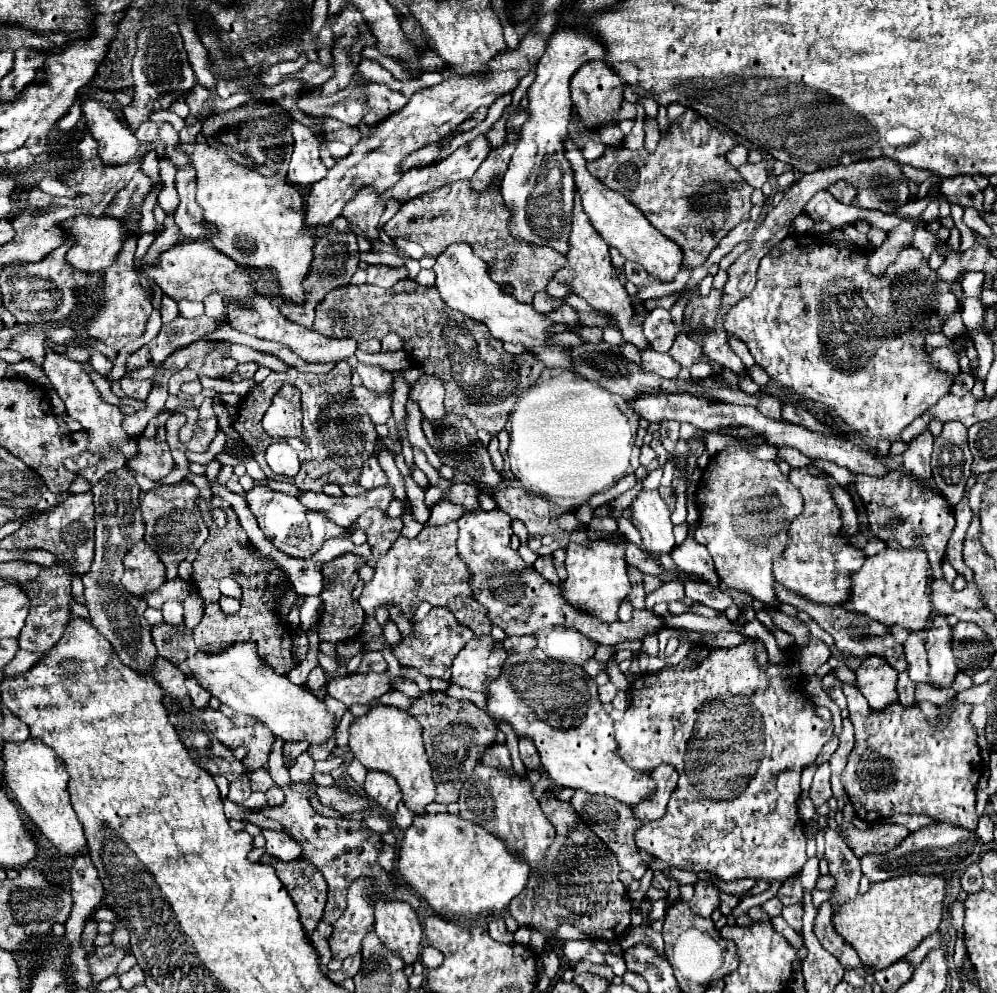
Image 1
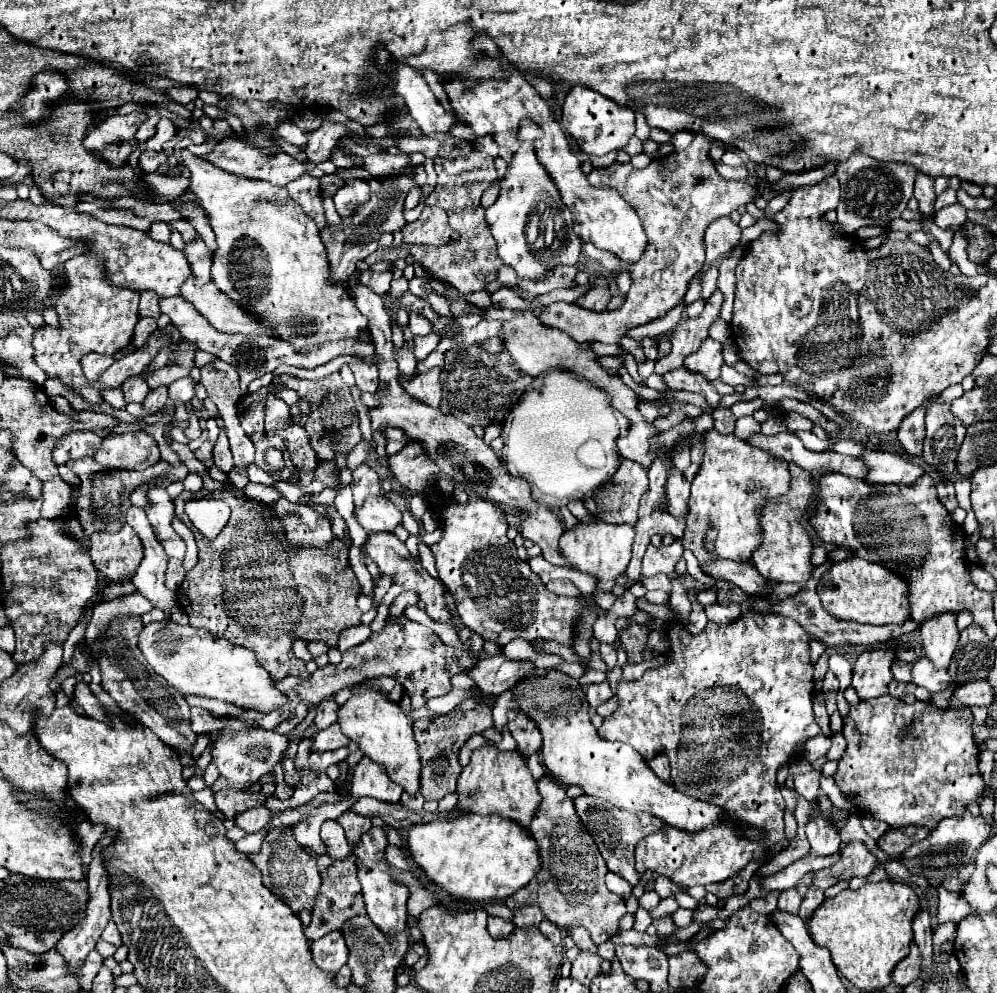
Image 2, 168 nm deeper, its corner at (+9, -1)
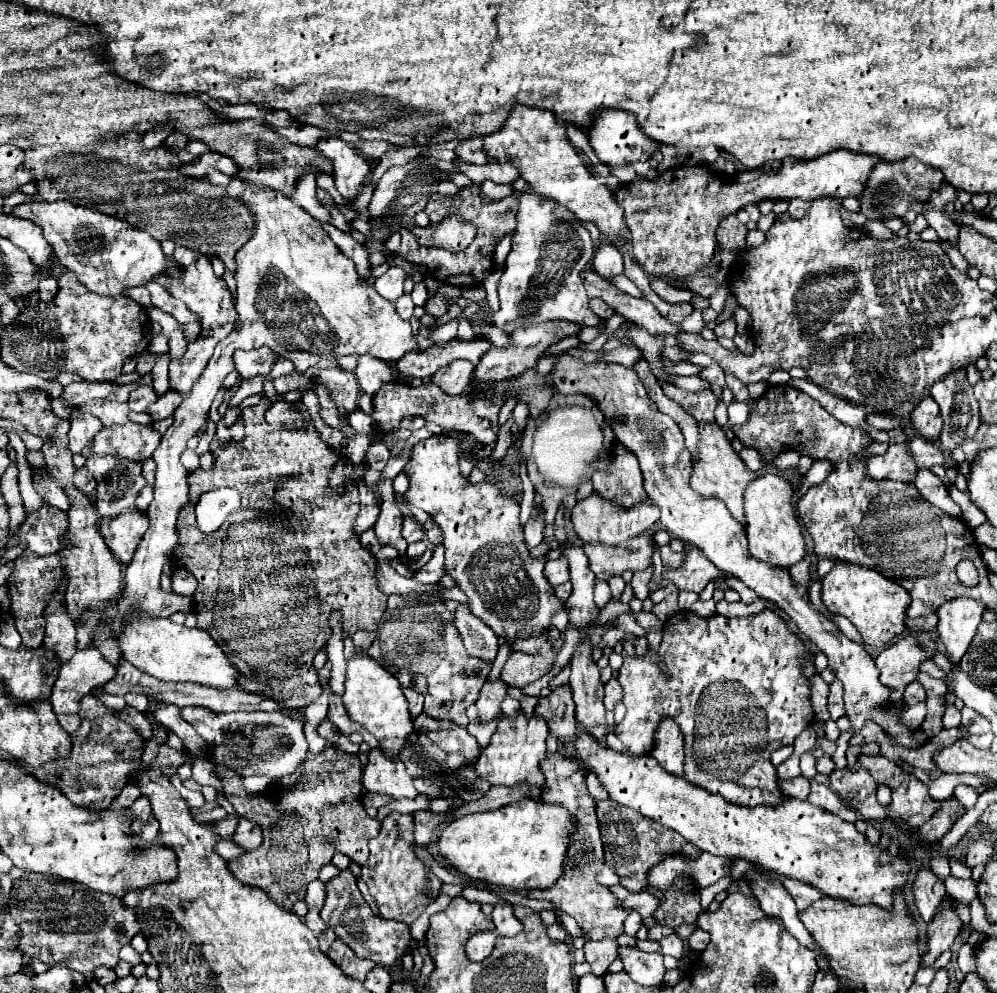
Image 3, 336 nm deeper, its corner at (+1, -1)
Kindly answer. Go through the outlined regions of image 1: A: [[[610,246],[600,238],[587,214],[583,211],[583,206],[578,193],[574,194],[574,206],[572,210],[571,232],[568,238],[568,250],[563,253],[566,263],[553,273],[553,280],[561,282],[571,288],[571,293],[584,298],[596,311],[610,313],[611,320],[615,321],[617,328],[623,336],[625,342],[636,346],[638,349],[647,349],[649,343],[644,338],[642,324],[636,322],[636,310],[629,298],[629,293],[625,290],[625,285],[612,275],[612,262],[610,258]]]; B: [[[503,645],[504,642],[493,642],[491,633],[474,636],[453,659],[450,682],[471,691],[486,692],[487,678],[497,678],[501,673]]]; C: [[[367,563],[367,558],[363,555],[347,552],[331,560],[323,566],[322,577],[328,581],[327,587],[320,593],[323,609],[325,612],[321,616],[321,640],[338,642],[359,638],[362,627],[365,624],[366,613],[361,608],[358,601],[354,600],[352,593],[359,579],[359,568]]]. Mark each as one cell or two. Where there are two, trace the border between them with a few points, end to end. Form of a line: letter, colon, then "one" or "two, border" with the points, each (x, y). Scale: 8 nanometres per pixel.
A: one
B: one
C: one

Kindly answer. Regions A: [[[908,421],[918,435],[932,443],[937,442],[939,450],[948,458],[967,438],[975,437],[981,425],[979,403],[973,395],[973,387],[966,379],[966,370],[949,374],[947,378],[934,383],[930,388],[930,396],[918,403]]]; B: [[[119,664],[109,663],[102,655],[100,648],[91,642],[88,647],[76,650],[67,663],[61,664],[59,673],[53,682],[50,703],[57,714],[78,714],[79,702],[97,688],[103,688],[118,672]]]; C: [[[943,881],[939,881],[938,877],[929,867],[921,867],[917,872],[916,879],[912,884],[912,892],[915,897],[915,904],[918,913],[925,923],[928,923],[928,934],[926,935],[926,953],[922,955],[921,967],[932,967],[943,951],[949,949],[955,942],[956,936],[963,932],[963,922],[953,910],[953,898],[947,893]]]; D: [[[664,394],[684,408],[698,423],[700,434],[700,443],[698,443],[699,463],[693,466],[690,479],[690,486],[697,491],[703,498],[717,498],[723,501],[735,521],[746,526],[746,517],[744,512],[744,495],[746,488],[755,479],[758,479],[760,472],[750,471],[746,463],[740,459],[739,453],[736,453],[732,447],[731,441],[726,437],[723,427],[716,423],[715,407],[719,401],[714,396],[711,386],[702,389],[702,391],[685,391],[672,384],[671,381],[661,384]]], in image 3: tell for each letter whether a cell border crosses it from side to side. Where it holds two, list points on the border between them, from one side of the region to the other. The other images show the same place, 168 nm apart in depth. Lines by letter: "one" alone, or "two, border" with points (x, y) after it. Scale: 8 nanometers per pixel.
A: two, border (930, 395), (938, 406), (939, 415), (942, 420), (937, 441)
B: one
C: two, border (946, 893), (938, 913), (928, 924)
D: one

